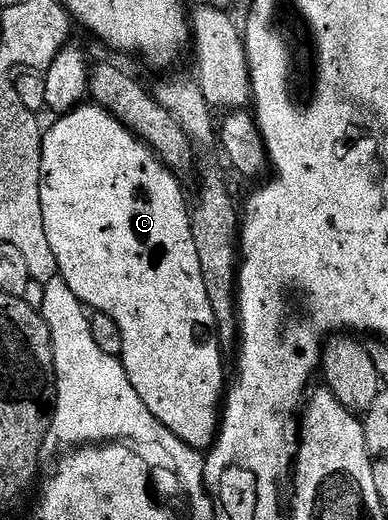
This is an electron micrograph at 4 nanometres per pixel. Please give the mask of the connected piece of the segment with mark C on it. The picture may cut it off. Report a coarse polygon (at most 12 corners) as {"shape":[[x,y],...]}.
{"shape":[[102,106],[41,139],[59,276],[183,444],[223,347],[190,203]]}

